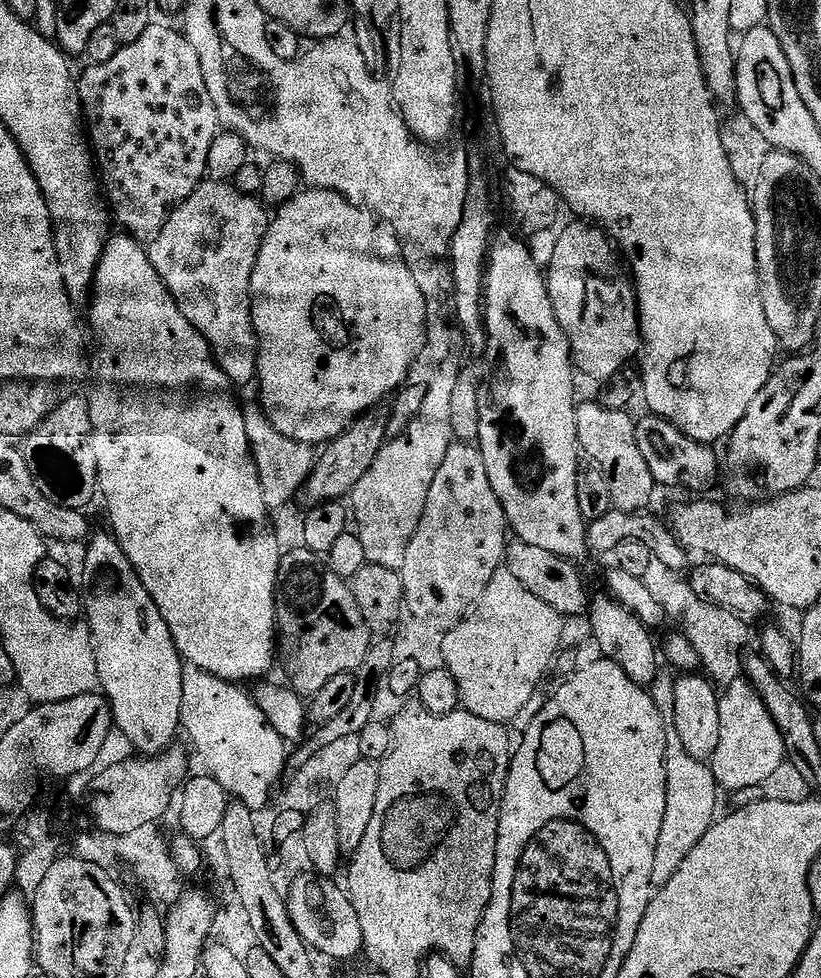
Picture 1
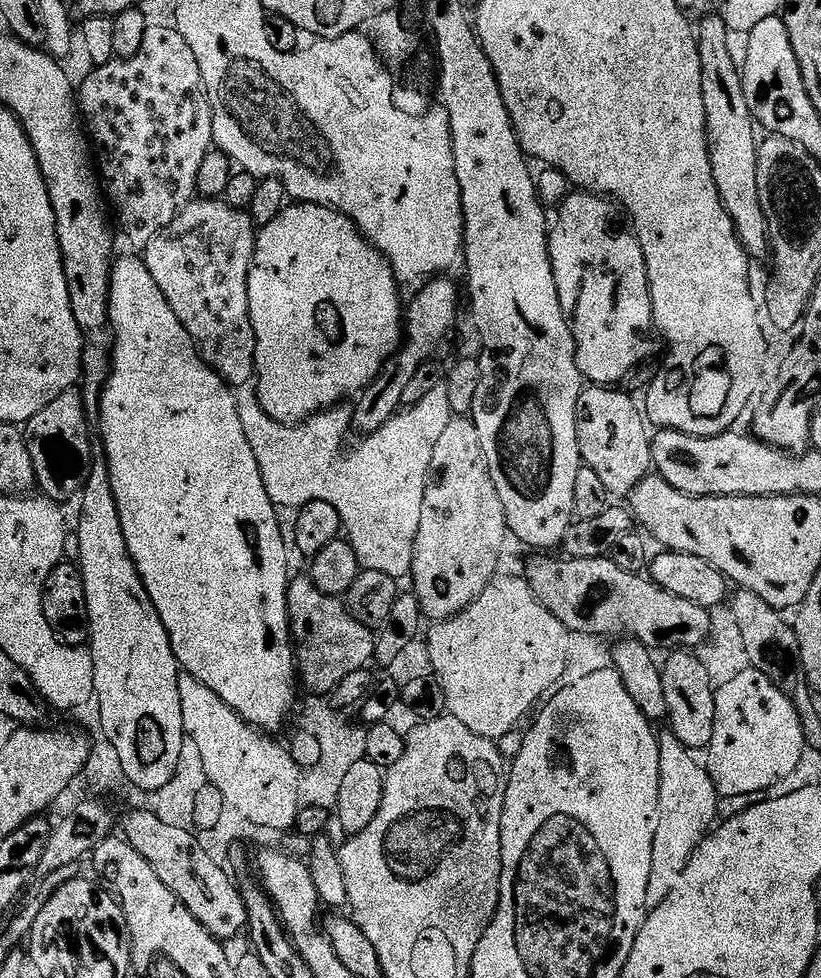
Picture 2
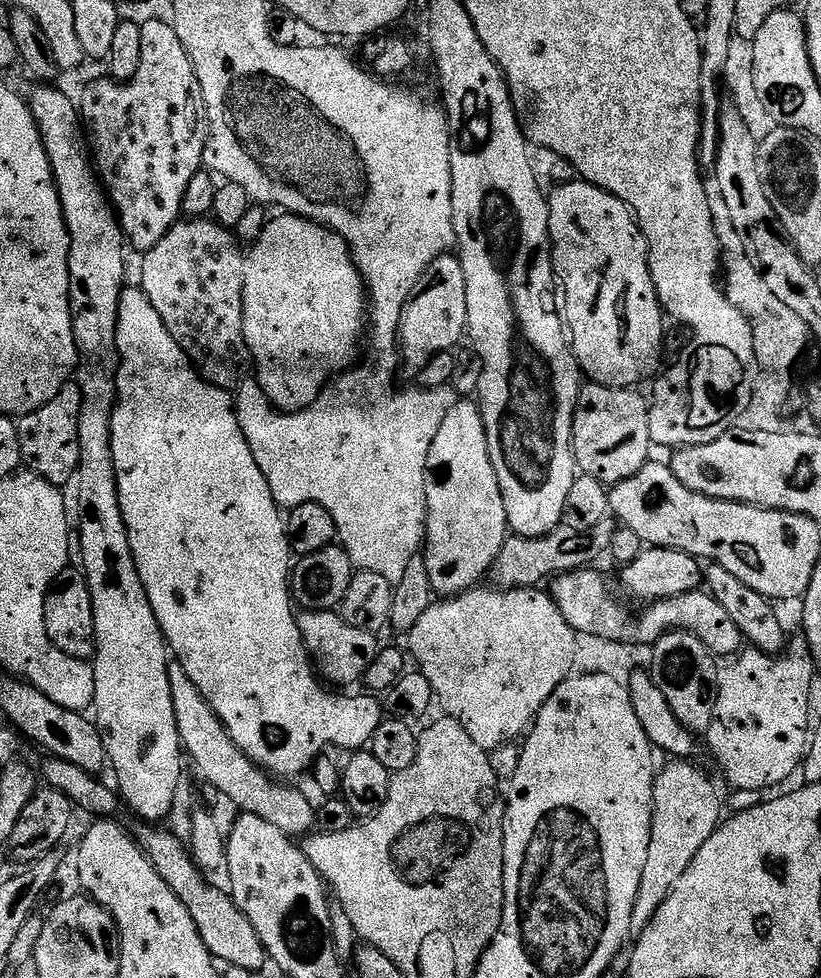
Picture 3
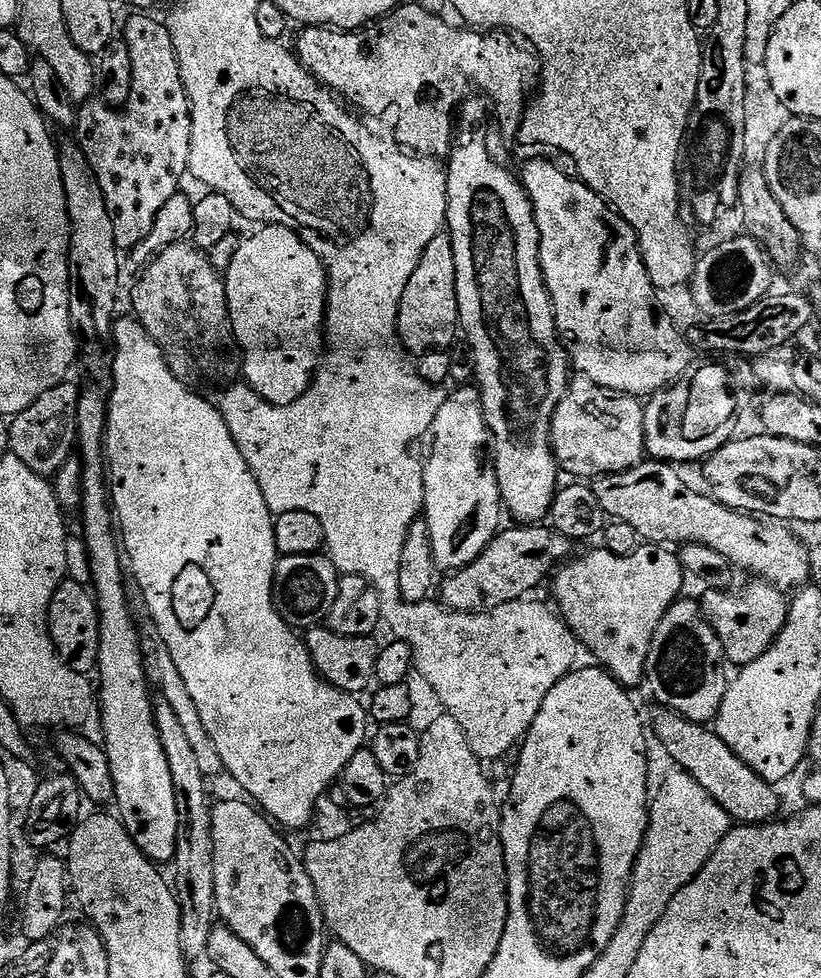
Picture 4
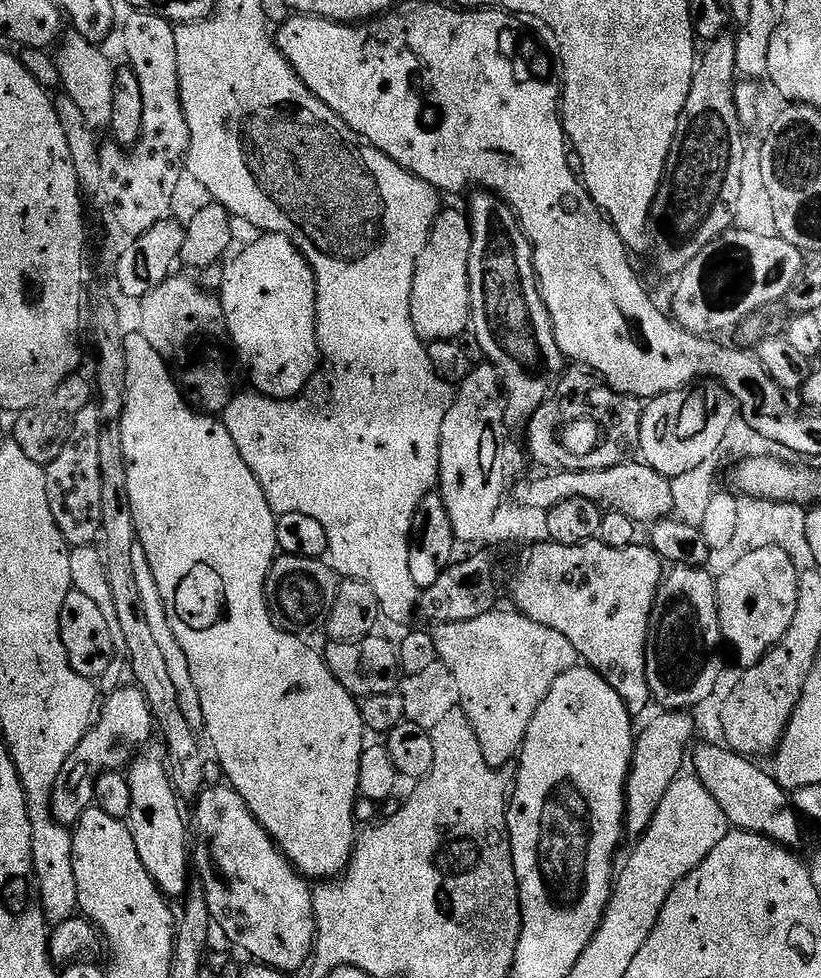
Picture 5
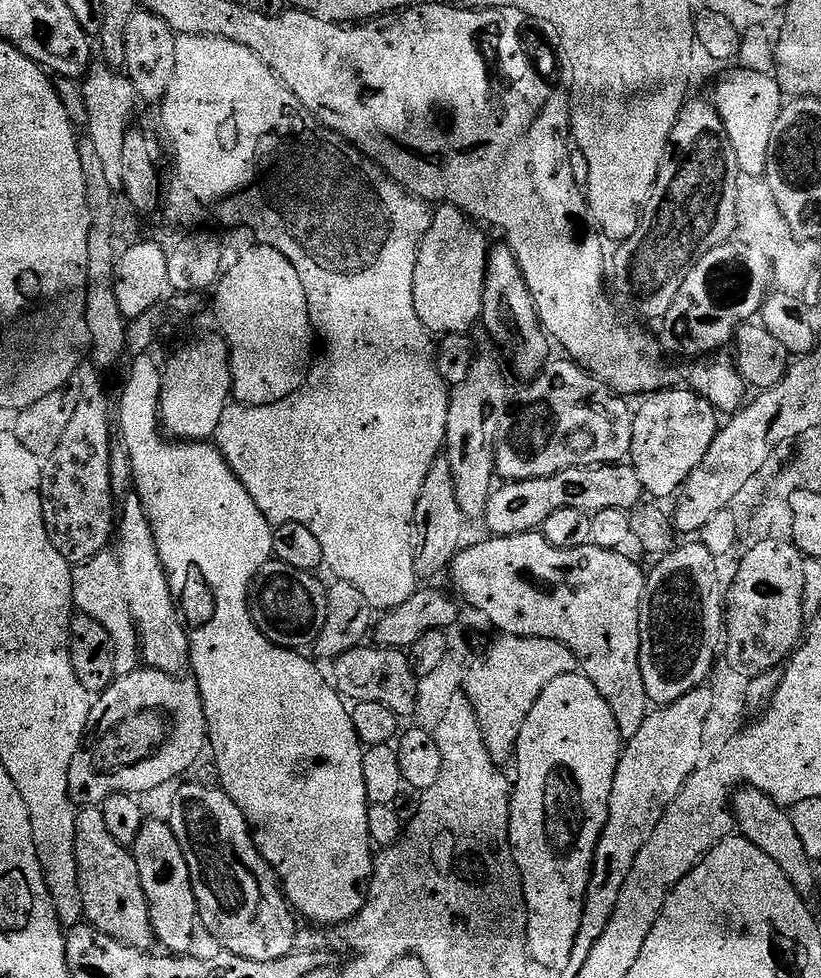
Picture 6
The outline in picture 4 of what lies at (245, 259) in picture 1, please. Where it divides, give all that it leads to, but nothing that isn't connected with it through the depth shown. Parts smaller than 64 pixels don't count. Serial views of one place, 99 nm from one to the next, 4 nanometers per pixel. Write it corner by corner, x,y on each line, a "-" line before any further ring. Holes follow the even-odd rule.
181,242
173,244
149,264
152,265
145,270
144,281
136,288
135,315
159,342
172,369
181,377
193,376
212,384
239,381
242,356
232,330
228,286
225,277
212,264
209,253
195,243

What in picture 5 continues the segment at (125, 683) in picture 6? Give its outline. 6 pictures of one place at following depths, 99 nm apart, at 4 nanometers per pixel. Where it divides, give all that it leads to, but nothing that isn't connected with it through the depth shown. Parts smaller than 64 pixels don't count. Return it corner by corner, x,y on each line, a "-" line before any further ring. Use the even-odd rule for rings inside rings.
129,686
120,688
108,701
103,701
98,712
98,719
88,729
82,742
66,758
66,766
62,766
62,774
58,774
58,782
52,791
52,816
56,823
74,826
82,818
88,808
93,807
96,799
96,779
105,770
120,770
131,765
135,750
154,736
154,719
148,705
148,699
139,688

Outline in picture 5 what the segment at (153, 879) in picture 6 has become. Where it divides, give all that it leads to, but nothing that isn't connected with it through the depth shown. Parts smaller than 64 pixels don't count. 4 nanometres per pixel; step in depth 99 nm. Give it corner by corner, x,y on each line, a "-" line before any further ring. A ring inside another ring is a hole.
152,756
133,759
126,775
130,786
130,814
126,823
132,829
134,846
138,846
138,858
142,858
142,866
146,866
165,897
183,897
190,887
190,832
184,829
181,801
172,786
172,777
167,767

